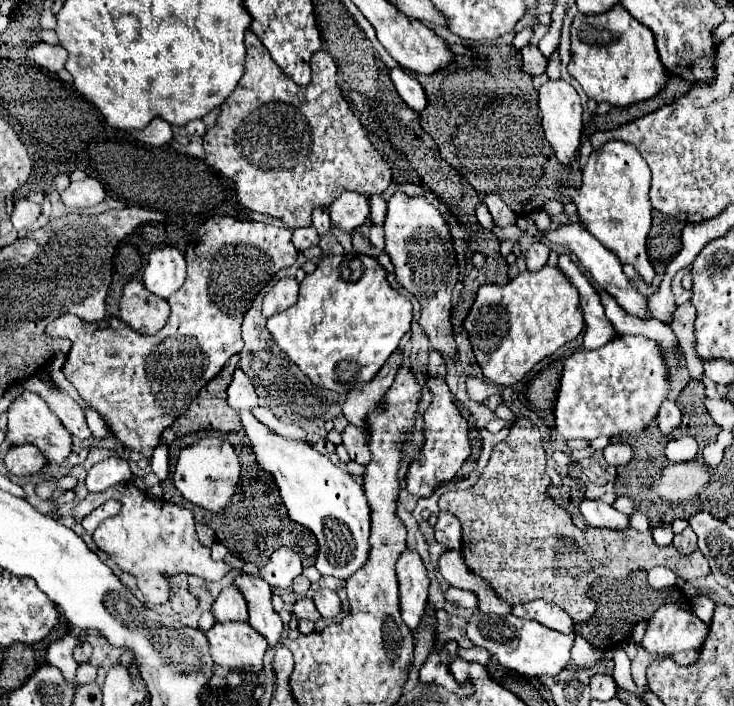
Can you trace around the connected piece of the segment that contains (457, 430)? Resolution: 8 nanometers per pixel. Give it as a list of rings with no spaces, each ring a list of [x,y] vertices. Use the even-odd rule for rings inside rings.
[[[427,376],[425,380],[427,380],[427,386],[433,394],[433,400],[431,400],[431,406],[423,414],[423,426],[425,428],[423,428],[421,452],[411,460],[411,464],[407,468],[407,474],[405,474],[407,490],[411,494],[419,496],[419,498],[421,496],[431,496],[433,490],[439,484],[449,482],[457,474],[461,464],[471,454],[469,426],[467,426],[467,420],[459,414],[447,382],[443,378],[433,378],[433,376]]]

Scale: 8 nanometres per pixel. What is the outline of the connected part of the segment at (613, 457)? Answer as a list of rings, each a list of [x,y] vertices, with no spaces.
[[[611,442],[611,444],[603,450],[603,456],[605,456],[605,460],[607,460],[611,466],[621,466],[621,464],[625,464],[625,462],[631,458],[631,454],[633,454],[633,450],[631,450],[631,446],[625,444],[625,442]]]

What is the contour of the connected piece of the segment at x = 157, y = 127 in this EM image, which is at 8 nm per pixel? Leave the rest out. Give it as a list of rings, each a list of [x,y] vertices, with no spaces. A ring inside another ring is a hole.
[[[151,120],[151,124],[147,124],[147,128],[143,130],[133,130],[131,132],[139,142],[149,144],[149,146],[163,146],[167,142],[171,142],[173,134],[171,134],[171,126],[165,124],[163,120]]]

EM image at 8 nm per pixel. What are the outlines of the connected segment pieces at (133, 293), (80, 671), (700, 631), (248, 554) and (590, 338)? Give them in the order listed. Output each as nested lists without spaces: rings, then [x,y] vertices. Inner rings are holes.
[[[133,280],[125,286],[121,296],[121,320],[139,334],[157,334],[169,318],[167,300],[145,292],[141,280]]]
[[[83,662],[77,668],[77,686],[89,684],[89,682],[95,682],[95,668],[91,666],[91,662]]]
[[[679,604],[661,606],[649,620],[641,648],[653,656],[671,656],[681,650],[701,648],[709,632],[691,610]]]
[[[229,434],[229,442],[235,446],[235,450],[239,454],[241,478],[237,482],[237,490],[235,490],[235,494],[231,498],[231,504],[223,510],[223,514],[209,516],[209,512],[203,510],[203,508],[187,506],[185,498],[181,498],[181,494],[173,488],[171,482],[165,484],[165,500],[193,510],[195,522],[213,526],[215,538],[219,542],[233,544],[233,548],[245,558],[245,562],[253,562],[257,566],[265,566],[269,556],[271,556],[271,552],[277,550],[279,546],[289,546],[289,548],[295,548],[295,550],[303,550],[305,548],[305,534],[311,534],[311,532],[307,528],[303,528],[303,526],[297,526],[297,522],[293,522],[287,516],[287,510],[283,506],[281,494],[277,490],[277,484],[273,482],[273,476],[269,472],[261,470],[259,464],[255,464],[255,454],[253,454],[249,442],[235,438],[235,434]],[[257,542],[265,542],[267,544],[267,550],[263,554],[259,554]]]
[[[567,252],[559,254],[559,268],[569,276],[569,280],[575,284],[575,288],[581,294],[581,308],[583,308],[585,322],[587,322],[583,346],[587,350],[601,348],[603,344],[607,344],[609,340],[613,340],[617,336],[617,332],[615,332],[613,324],[605,318],[603,306],[599,302],[599,296],[597,296],[595,288],[585,278],[585,274],[579,272],[579,268],[573,264],[573,260],[571,260],[571,256]]]

